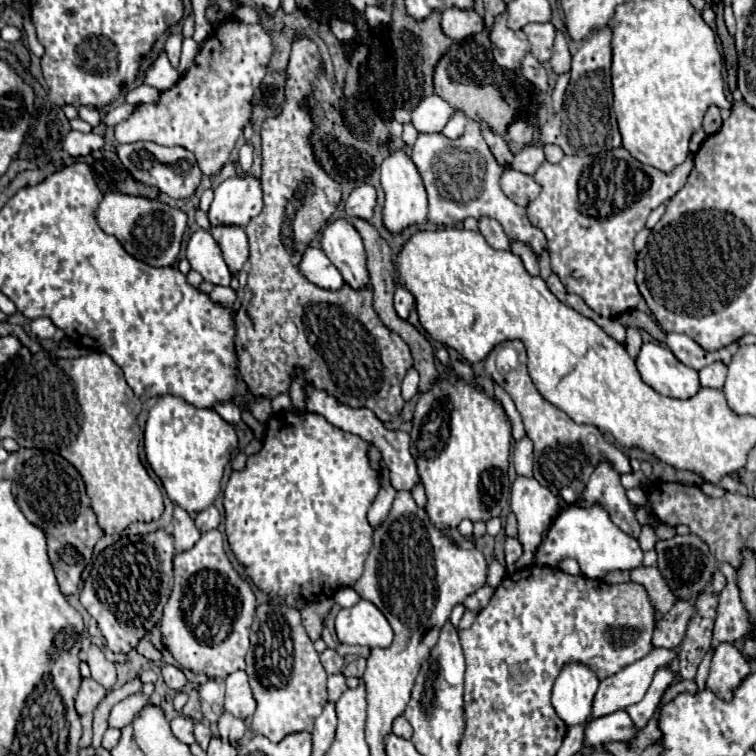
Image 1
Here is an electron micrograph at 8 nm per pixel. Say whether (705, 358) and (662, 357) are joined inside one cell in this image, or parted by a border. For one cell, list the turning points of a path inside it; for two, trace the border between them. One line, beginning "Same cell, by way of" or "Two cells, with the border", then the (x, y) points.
Two cells, with the border (665, 346), (672, 350), (674, 356), (682, 364), (698, 371)

